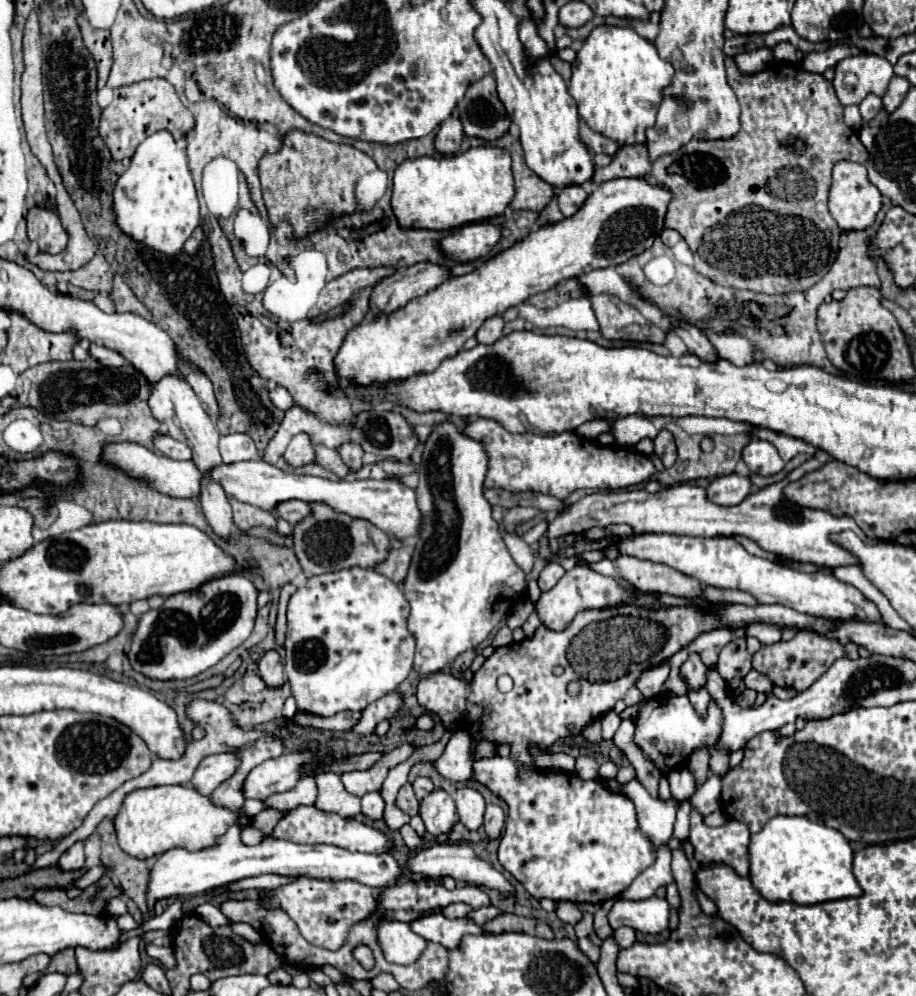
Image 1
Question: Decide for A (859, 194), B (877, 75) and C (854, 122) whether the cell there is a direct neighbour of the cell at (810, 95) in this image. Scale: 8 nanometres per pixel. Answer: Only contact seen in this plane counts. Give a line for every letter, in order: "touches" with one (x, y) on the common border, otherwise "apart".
A: touches (830, 187)
B: touches (836, 95)
C: touches (846, 123)

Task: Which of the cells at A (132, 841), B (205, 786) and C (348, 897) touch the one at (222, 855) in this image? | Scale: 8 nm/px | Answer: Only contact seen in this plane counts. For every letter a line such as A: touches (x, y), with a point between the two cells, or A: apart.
A: touches (198, 849)
B: apart
C: touches (339, 880)

